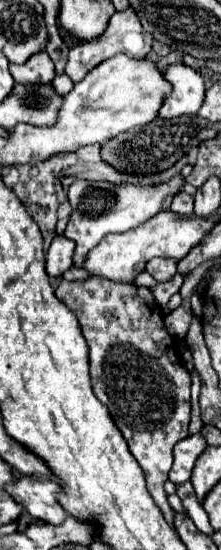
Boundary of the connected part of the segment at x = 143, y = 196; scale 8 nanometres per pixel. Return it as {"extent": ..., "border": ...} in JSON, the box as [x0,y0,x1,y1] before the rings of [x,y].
{"extent":[65,174,183,268],"border":[[[181,174],[175,176],[171,182],[161,186],[133,186],[133,184],[119,184],[113,186],[111,182],[87,182],[87,180],[75,180],[69,188],[69,204],[73,206],[71,220],[65,228],[65,236],[73,240],[75,246],[75,268],[83,268],[83,262],[87,258],[87,252],[95,248],[107,234],[111,232],[127,232],[135,228],[137,224],[143,224],[157,212],[161,212],[161,204],[165,198],[173,198],[183,188]]]}

